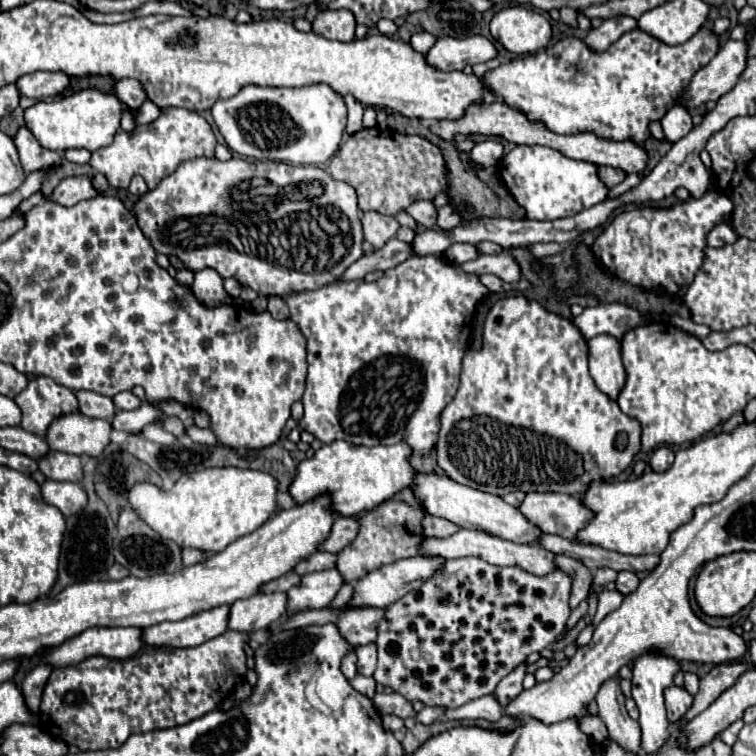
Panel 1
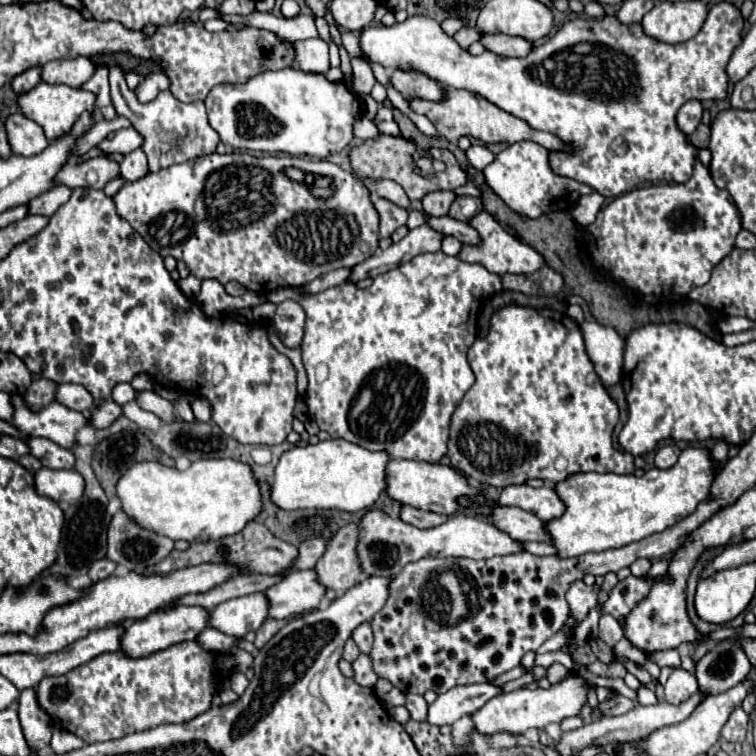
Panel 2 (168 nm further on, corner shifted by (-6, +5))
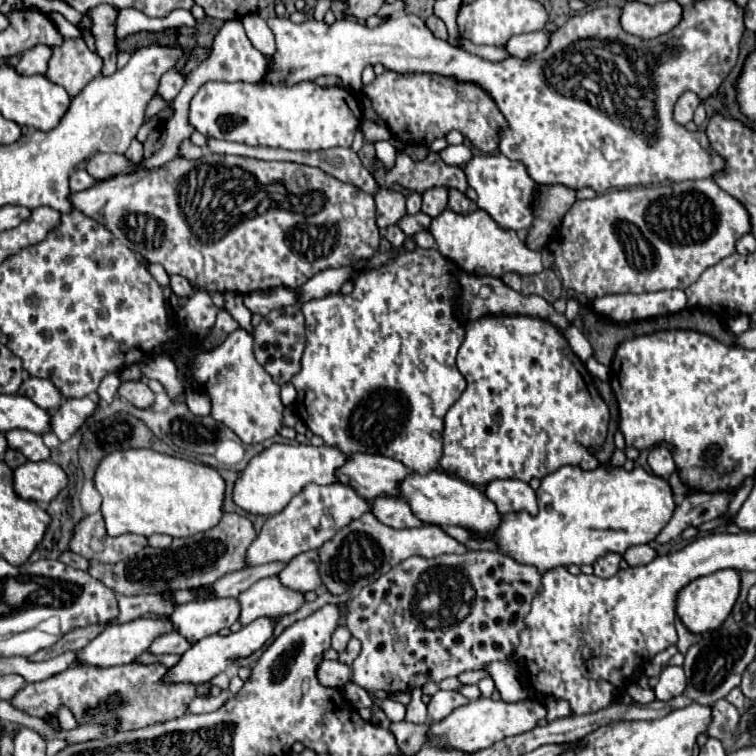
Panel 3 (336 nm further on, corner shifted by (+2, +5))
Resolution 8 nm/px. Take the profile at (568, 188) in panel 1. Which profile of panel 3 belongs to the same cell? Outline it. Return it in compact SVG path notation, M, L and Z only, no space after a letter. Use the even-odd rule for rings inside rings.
M503 153L479 155L479 157L473 157L465 165L465 175L467 175L469 185L479 195L477 205L481 209L485 209L501 229L521 231L521 229L527 229L531 225L533 195L535 195L537 183L531 181L531 177L527 175L527 169L519 161L507 159Z

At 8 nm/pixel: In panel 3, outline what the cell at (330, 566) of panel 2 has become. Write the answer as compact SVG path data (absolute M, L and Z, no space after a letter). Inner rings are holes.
M307 551L291 559L279 573L279 581L287 585L289 589L295 589L299 593L315 591L319 589L321 577L319 577L319 555L317 551Z

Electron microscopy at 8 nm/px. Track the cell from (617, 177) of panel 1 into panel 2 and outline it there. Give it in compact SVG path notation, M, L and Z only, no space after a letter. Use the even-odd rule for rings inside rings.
M717 3L709 9L701 31L693 39L675 45L649 37L639 23L621 25L617 17L609 15L603 19L573 19L565 23L555 37L539 47L533 47L527 57L501 57L491 51L483 51L479 57L473 57L463 51L453 37L447 37L435 19L421 15L409 17L391 27L367 27L361 31L359 39L363 53L387 69L423 71L445 87L483 95L503 111L527 121L533 129L549 131L561 137L565 143L573 145L573 153L551 151L549 163L553 171L587 183L597 193L611 199L647 181L689 181L697 149L689 145L687 137L677 129L675 115L689 99L705 101L724 100L727 97L729 79L725 65L741 41L741 31L741 11L731 3Z

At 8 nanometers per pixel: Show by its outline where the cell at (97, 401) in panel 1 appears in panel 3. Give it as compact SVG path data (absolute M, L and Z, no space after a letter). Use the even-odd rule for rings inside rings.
M37 377L25 379L17 395L29 397L31 401L35 401L35 405L47 411L55 411L63 401L63 395L59 393L59 389L55 389L55 385L51 385L51 381L37 379Z

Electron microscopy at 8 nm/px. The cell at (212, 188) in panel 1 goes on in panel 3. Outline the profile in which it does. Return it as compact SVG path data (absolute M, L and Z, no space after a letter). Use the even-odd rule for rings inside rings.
M207 153L197 161L189 161L185 157L175 157L173 161L165 163L163 167L157 169L145 169L129 175L117 175L105 181L97 181L93 187L77 193L69 193L71 205L81 211L83 215L99 221L105 229L109 229L123 245L127 245L131 251L143 255L149 263L159 263L165 267L169 275L181 275L189 279L197 289L203 291L233 291L233 293L251 293L259 289L273 289L273 287L301 287L307 279L313 275L325 271L325 269L337 269L337 267L347 267L357 261L369 259L379 251L379 227L375 223L375 201L369 193L363 193L361 189L355 189L355 185L347 185L321 169L309 167L309 165L299 165L299 163L287 163L287 161L261 161L261 159L249 159L249 157L237 157L237 155L213 155Z

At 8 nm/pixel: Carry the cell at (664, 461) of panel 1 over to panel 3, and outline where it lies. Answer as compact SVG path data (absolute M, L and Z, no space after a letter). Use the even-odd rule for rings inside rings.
M653 447L649 451L647 463L657 477L669 477L675 471L675 463L673 463L673 457L667 447Z

